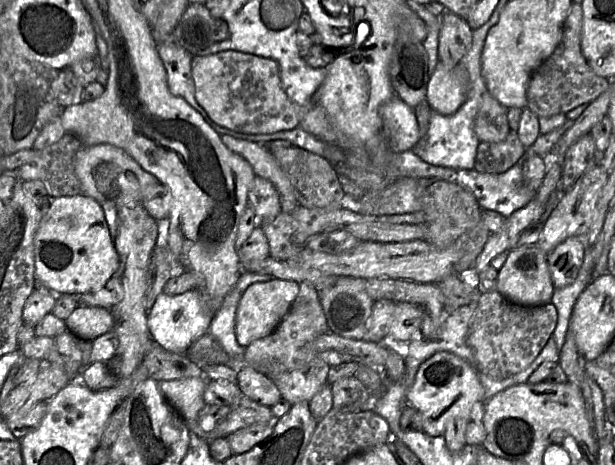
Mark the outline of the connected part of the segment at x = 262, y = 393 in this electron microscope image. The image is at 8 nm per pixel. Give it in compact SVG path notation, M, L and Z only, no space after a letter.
M245 367L237 371L236 383L244 396L251 400L272 407L281 398L281 393L272 379L251 367Z

